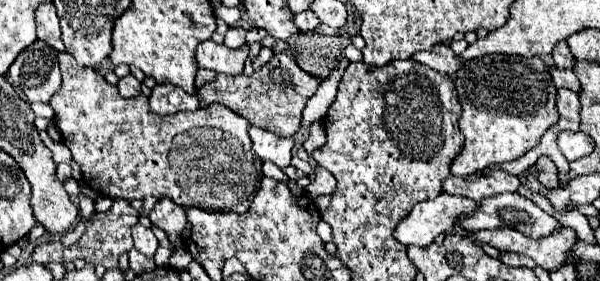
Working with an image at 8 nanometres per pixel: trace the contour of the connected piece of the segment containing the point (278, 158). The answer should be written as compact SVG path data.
M251 126L249 136L253 140L255 154L265 162L273 162L279 168L287 168L291 162L291 150L293 150L293 138L281 138L273 132L261 130L257 126Z

